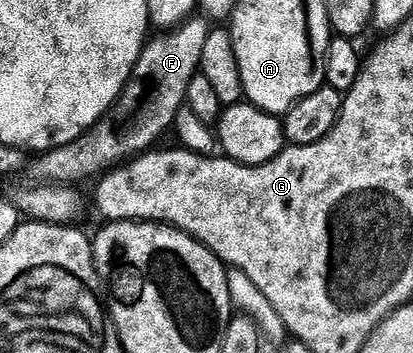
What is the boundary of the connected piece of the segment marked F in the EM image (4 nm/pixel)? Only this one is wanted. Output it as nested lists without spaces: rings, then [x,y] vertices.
[[[192,20],[182,23],[176,30],[158,35],[161,36],[158,40],[150,39],[142,48],[127,92],[127,100],[129,96],[129,104],[137,113],[126,114],[126,128],[112,128],[109,122],[102,122],[84,132],[75,143],[52,149],[53,176],[58,185],[72,185],[72,180],[85,180],[105,166],[118,165],[121,158],[146,153],[168,128],[170,131],[176,125],[179,110],[187,104],[187,90],[199,75],[203,45],[211,31],[210,25]]]

